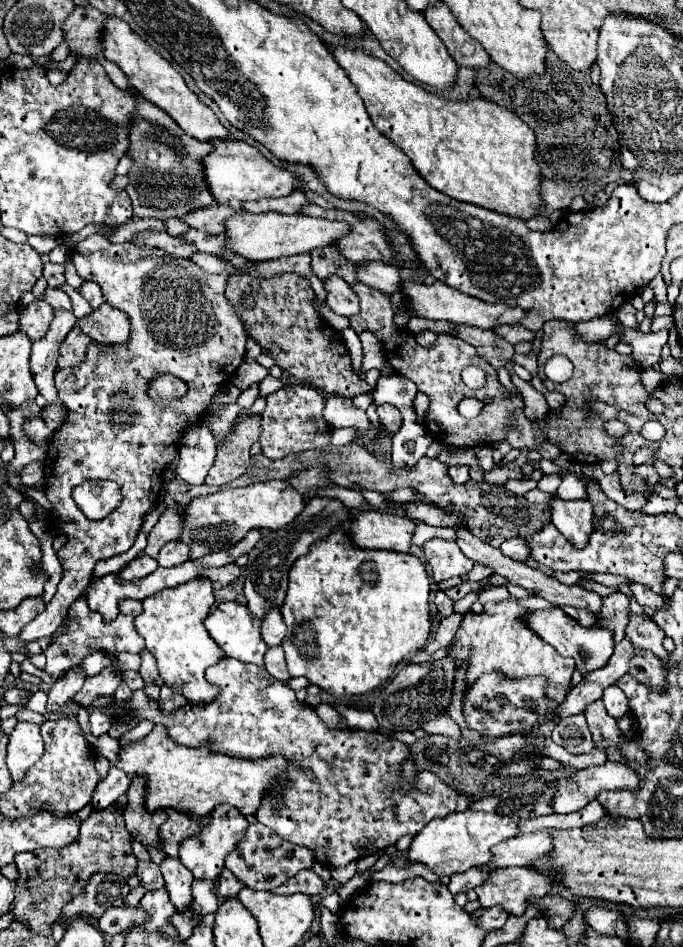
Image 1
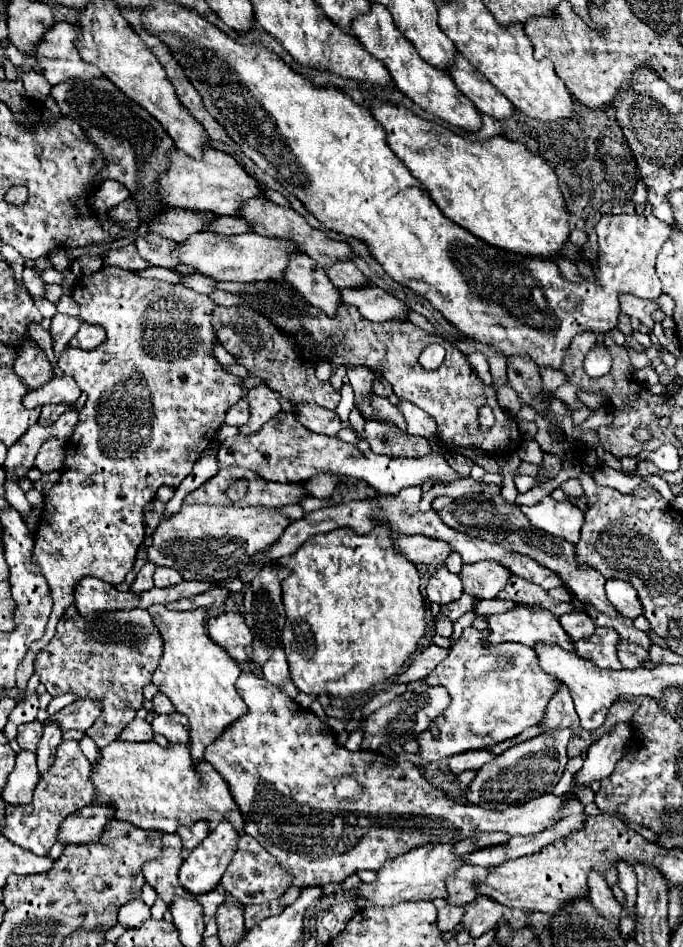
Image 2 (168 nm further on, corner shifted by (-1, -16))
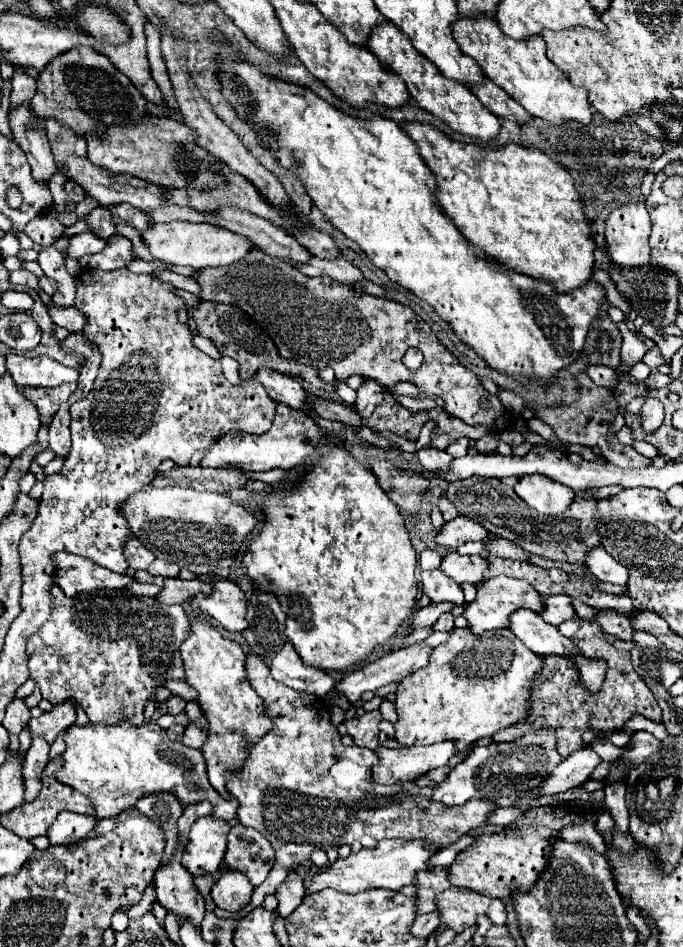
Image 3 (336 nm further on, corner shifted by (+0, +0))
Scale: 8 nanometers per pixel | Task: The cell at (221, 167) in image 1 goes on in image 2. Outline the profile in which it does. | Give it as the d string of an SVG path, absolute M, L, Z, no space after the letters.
M205 148L201 160L185 156L185 152L181 150L173 150L171 168L159 176L159 184L159 200L167 206L211 212L219 216L237 216L237 208L241 208L245 200L251 200L253 196L263 196L261 184L253 176L249 176L231 154L215 148Z

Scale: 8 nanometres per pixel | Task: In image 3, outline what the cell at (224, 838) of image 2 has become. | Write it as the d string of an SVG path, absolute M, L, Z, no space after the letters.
M204 816L192 824L188 844L184 846L182 864L192 876L214 874L226 852L226 836L230 832L228 822Z

